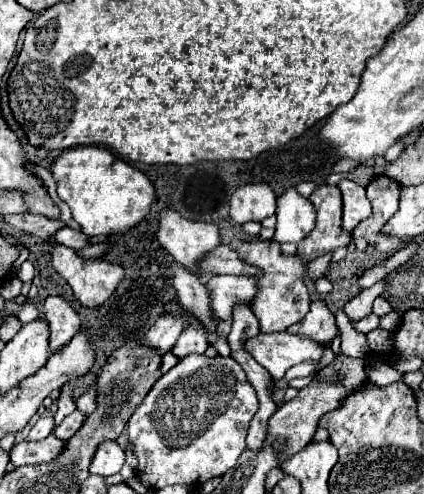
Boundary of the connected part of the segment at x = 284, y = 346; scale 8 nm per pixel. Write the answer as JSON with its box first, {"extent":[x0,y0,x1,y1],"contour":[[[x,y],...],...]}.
{"extent":[243,333,321,379],"contour":[[[259,333],[247,339],[243,349],[263,365],[273,379],[281,379],[285,371],[301,361],[321,359],[321,345],[299,335],[281,333]]]}

